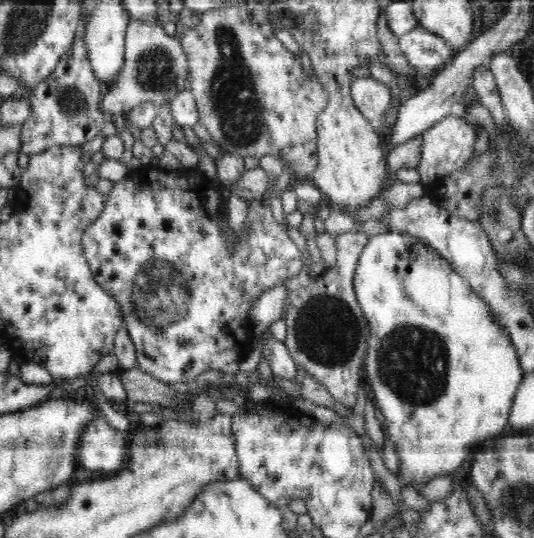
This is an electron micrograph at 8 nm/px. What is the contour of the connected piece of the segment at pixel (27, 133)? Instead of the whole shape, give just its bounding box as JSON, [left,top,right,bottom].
[19,38,108,157]

